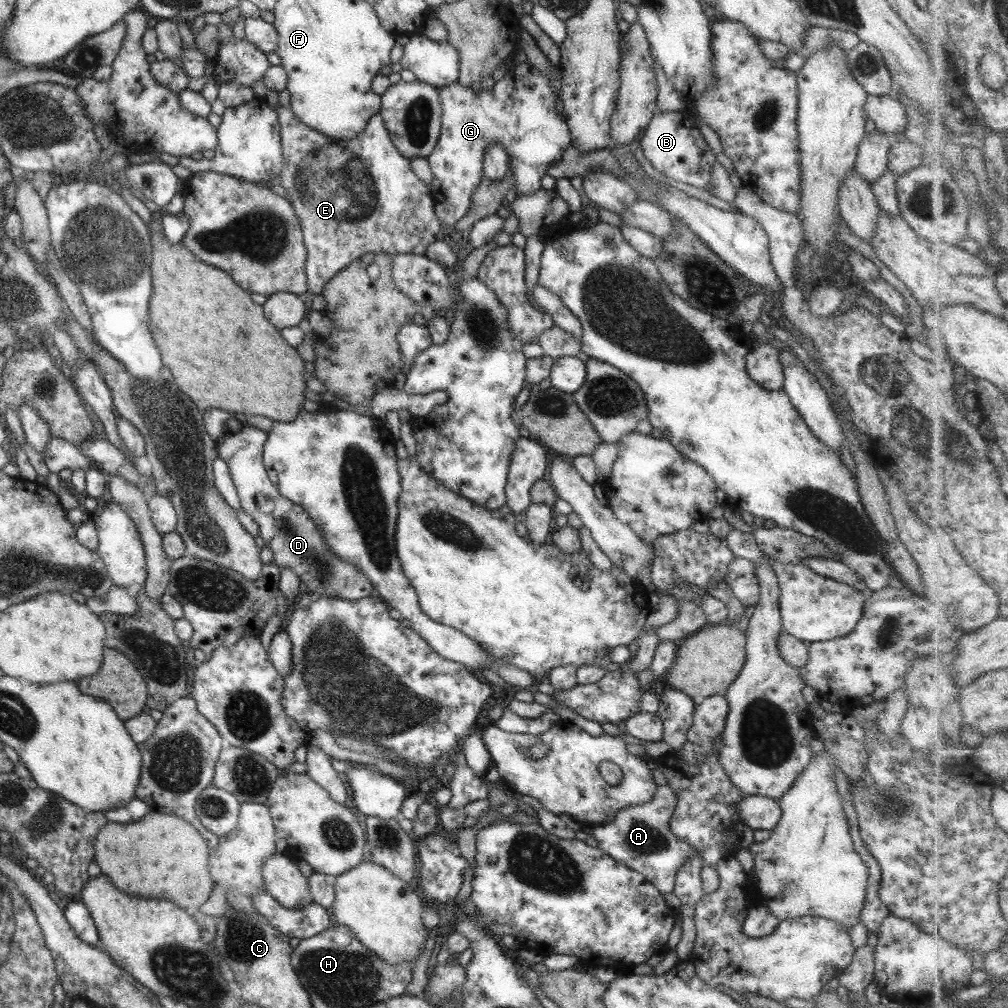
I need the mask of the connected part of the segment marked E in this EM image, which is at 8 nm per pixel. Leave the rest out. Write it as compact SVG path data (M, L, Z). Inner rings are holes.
M280 106L276 108L276 112L279 117L279 124L281 126L281 146L282 153L284 156L283 166L281 169L281 175L278 177L279 183L282 188L286 190L288 194L287 199L290 204L294 207L296 214L299 216L300 226L303 232L304 245L306 246L307 259L306 259L306 276L308 278L308 290L315 295L321 294L324 290L325 284L332 280L338 271L342 270L344 267L348 266L352 261L360 258L360 256L369 253L384 253L388 255L398 255L398 254L410 254L410 255L426 255L426 249L430 244L436 242L436 236L442 228L440 224L441 220L436 216L435 203L430 189L426 187L426 184L414 174L410 166L409 158L404 157L403 154L396 149L393 141L391 140L390 132L386 129L383 119L376 114L373 118L368 120L366 128L361 134L358 134L355 138L351 140L338 140L337 142L330 142L328 144L328 138L326 138L326 144L324 146L318 146L310 140L310 134L314 130L310 130L309 126L304 126L304 124L296 117L296 114L288 108ZM408 218L416 218L418 220L418 226L420 228L408 228Z

